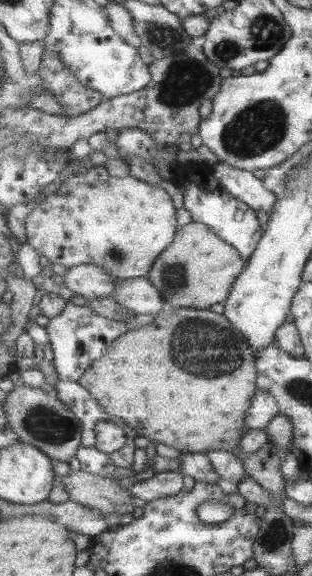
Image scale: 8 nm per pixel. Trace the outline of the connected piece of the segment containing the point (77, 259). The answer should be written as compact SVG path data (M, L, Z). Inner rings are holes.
M104 165L93 166L86 173L81 173L60 182L60 187L51 194L47 194L44 201L29 215L27 221L27 244L33 245L41 256L49 260L51 264L61 264L67 270L83 265L97 265L105 269L111 276L118 279L131 279L148 277L151 269L154 267L156 260L174 243L176 234L178 233L179 226L177 225L177 208L171 200L171 196L165 192L160 186L147 184L139 178L135 178L129 174L125 178L115 178L109 175L107 168Z

